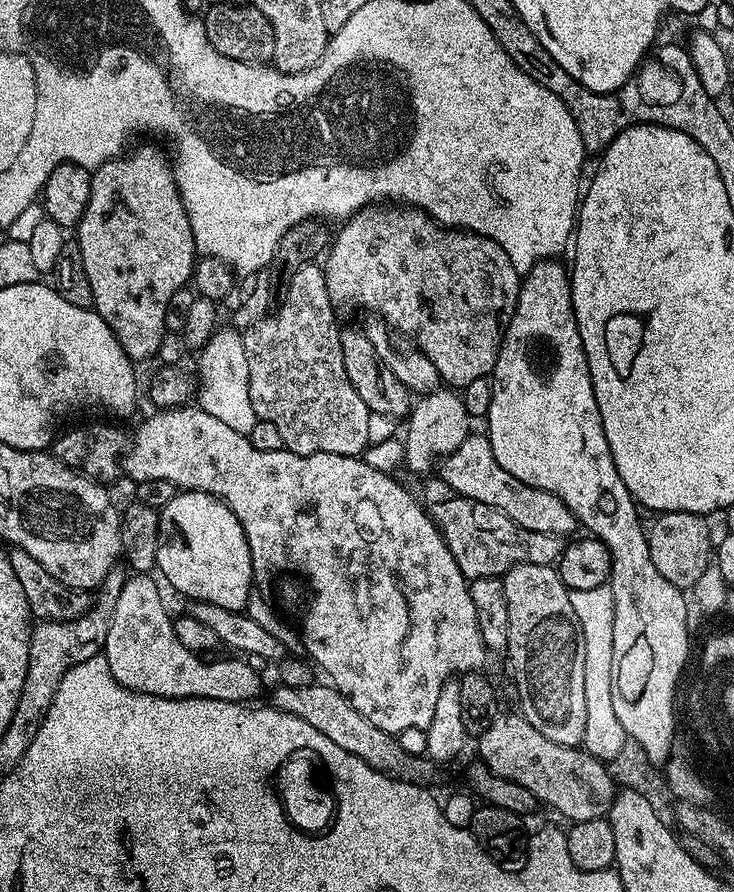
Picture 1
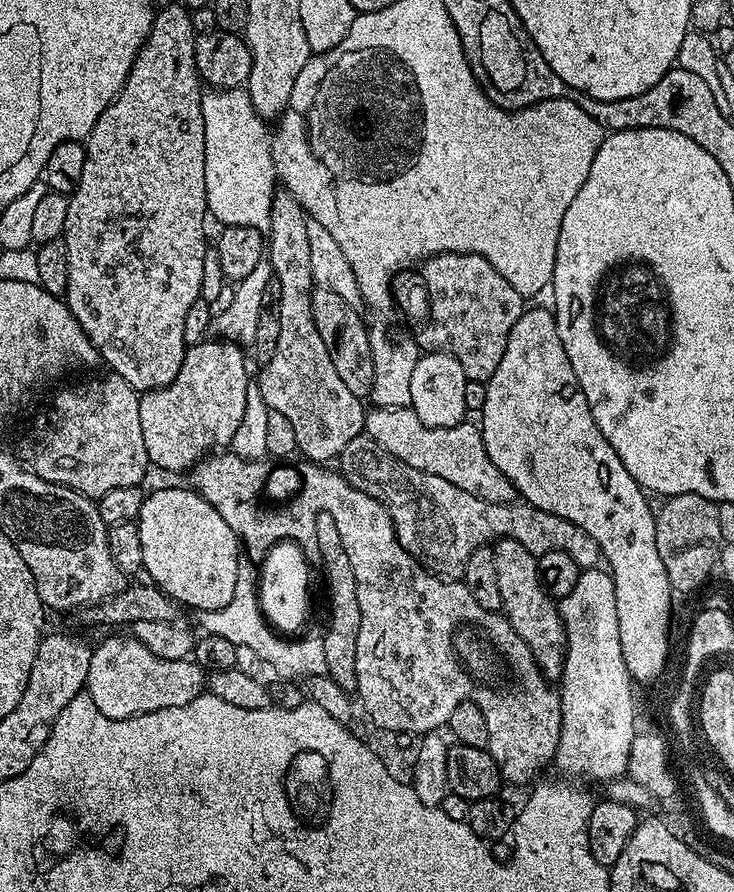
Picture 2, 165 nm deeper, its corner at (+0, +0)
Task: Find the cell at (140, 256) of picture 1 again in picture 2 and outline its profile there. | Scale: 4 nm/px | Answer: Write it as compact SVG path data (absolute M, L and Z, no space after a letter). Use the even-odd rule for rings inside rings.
M183 3L168 4L164 9L157 11L152 17L152 29L137 54L136 61L124 87L102 110L98 122L94 122L94 130L90 130L84 144L86 150L86 166L82 166L82 178L78 186L68 196L68 213L64 227L63 241L66 246L68 259L68 291L66 303L72 316L82 326L88 340L96 350L96 355L105 360L111 371L117 372L137 394L143 394L155 388L167 388L174 378L178 378L178 370L182 370L184 357L184 331L186 330L186 314L190 306L200 299L202 286L202 266L204 265L204 216L209 215L208 199L206 198L206 134L204 133L204 119L202 118L202 81L200 71L196 69L194 50L198 33L192 21L192 12L185 8Z

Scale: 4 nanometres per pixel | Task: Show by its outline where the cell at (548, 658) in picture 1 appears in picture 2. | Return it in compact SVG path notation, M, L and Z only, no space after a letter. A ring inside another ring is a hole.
M509 539L497 540L494 544L494 563L498 574L498 591L502 593L503 615L507 616L510 623L514 626L518 638L522 638L522 642L526 642L526 646L530 646L534 662L540 667L540 673L549 682L559 681L564 674L568 639L566 638L564 619L560 616L559 607L554 603L553 597L545 592L544 586L540 582L538 557L530 550L526 550L526 546L522 546L522 542L514 542Z

